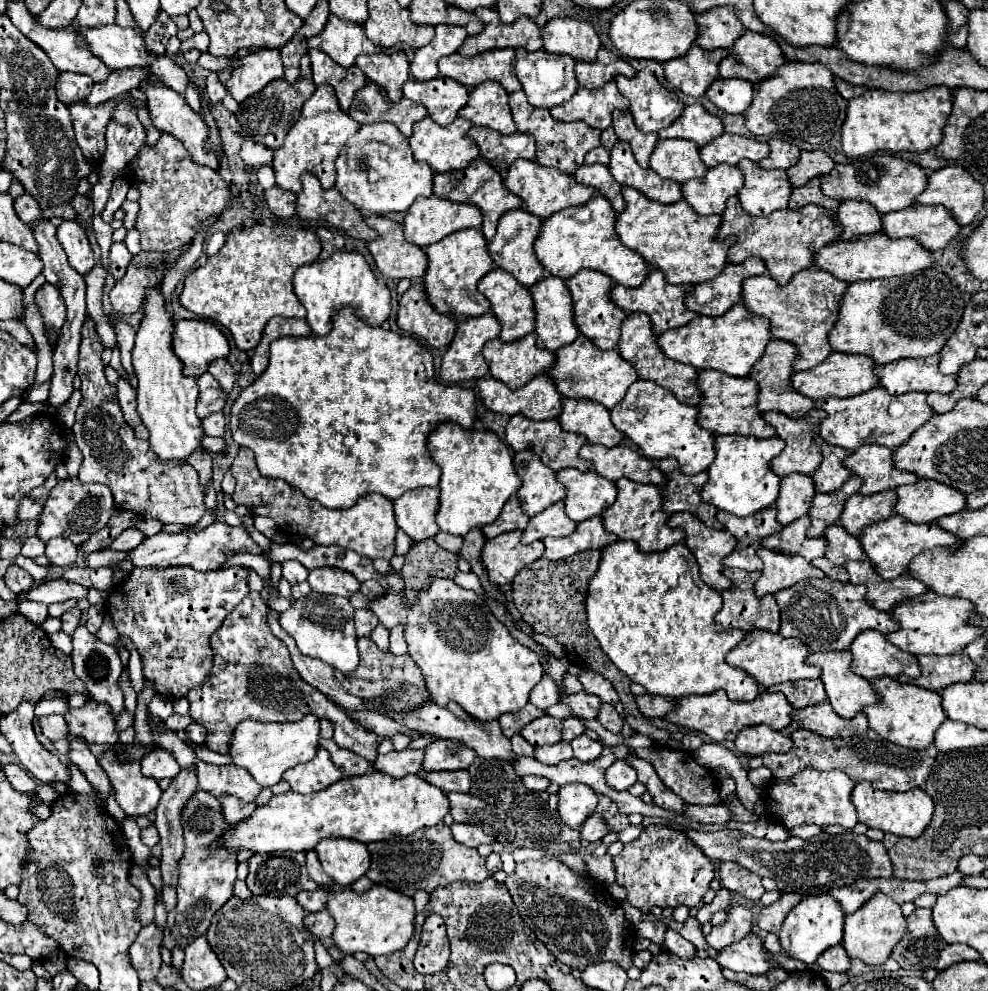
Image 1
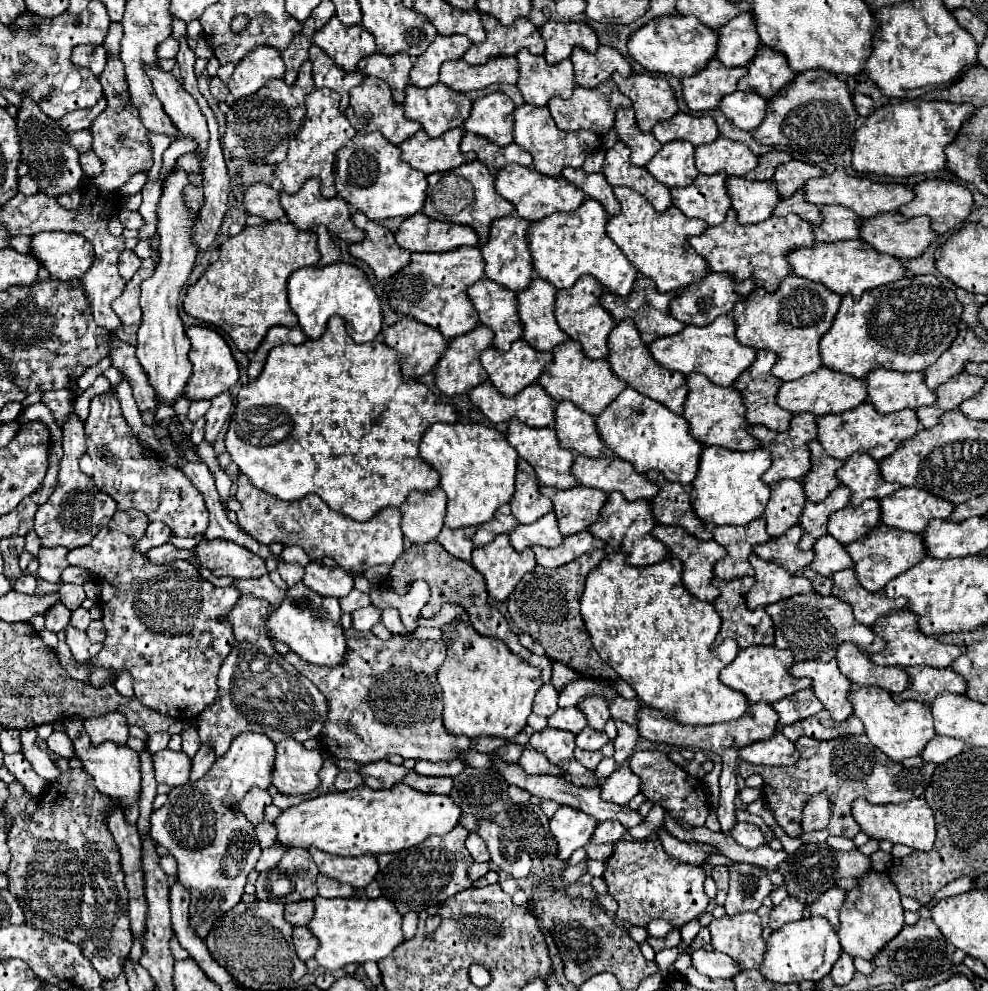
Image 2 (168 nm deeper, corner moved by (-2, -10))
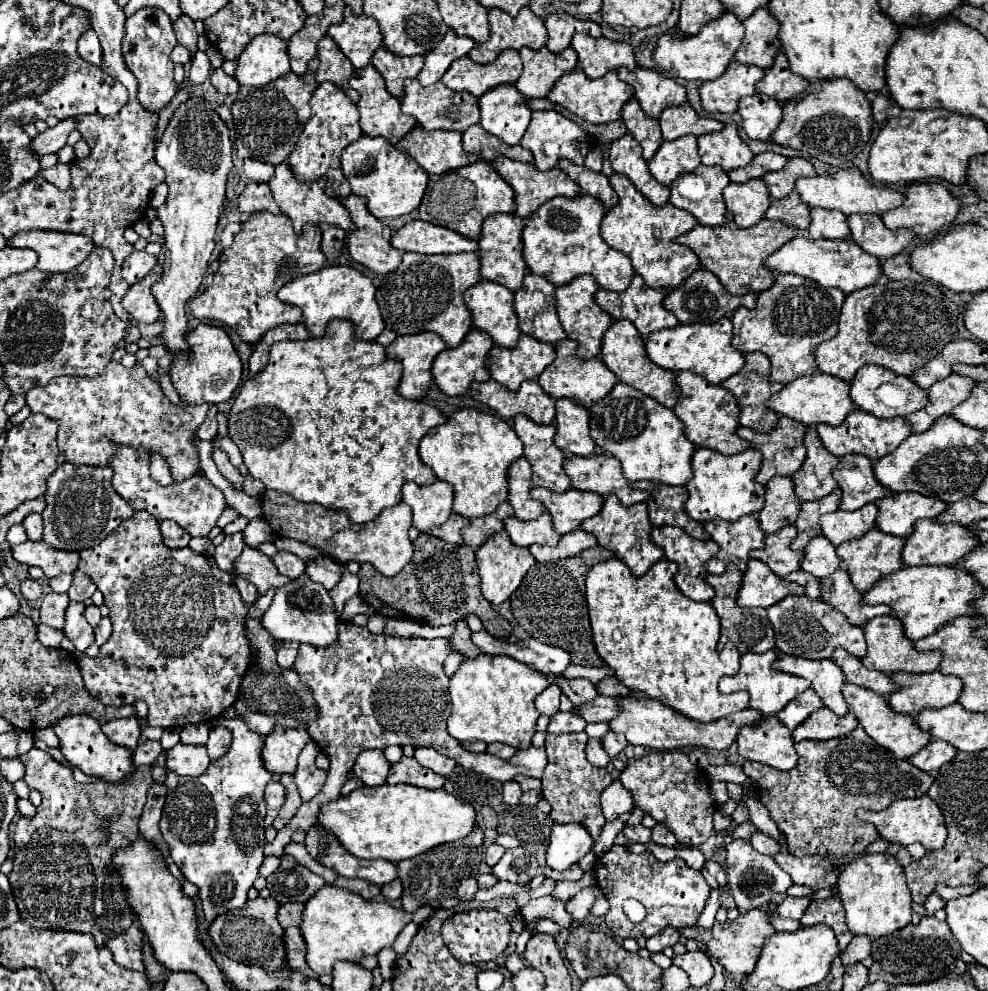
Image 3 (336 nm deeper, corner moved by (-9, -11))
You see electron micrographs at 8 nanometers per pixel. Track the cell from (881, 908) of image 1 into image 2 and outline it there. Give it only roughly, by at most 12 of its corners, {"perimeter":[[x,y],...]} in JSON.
{"perimeter":[[868,871],[846,891],[838,937],[872,959],[904,927],[900,893]]}

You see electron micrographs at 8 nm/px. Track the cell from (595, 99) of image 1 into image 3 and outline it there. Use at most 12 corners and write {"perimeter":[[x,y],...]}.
{"perimeter":[[617,72],[561,76],[547,100],[591,124],[621,118],[633,88]]}

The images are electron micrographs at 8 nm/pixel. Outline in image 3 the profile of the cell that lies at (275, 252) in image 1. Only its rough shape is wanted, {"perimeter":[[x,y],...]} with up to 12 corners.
{"perimeter":[[255,212],[219,256],[195,318],[247,344],[301,308],[277,298],[325,266],[321,234]]}

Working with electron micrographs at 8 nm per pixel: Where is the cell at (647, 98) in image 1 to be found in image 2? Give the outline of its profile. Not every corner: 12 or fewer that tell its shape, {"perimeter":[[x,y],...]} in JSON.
{"perimeter":[[612,75],[632,99],[636,123],[650,131],[678,113],[666,79]]}

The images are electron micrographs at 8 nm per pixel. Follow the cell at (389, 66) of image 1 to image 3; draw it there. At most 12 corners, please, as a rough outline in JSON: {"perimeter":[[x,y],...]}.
{"perimeter":[[387,48],[373,54],[387,90],[403,98],[405,80],[423,68],[423,56],[395,56]]}

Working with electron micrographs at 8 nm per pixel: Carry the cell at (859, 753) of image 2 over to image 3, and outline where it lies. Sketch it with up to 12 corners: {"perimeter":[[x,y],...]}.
{"perimeter":[[861,726],[745,774],[793,856],[879,840],[857,808],[927,794],[931,774]]}

